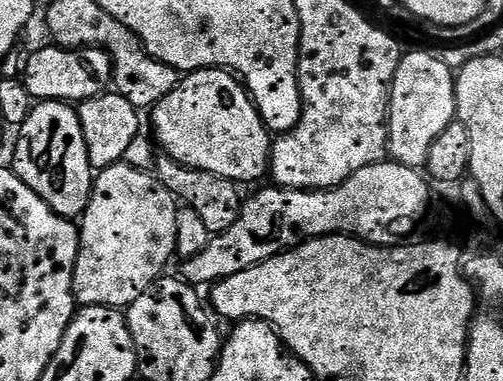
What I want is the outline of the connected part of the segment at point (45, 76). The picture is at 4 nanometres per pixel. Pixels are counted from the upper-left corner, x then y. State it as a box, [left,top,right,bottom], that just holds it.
[23,47,113,103]

